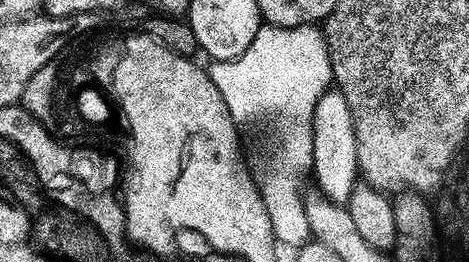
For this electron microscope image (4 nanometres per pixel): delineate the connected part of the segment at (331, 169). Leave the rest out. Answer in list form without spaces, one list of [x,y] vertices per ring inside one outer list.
[[[329,90],[318,98],[314,106],[312,137],[314,138],[314,154],[310,172],[311,175],[316,175],[315,187],[326,199],[333,200],[336,204],[347,205],[350,190],[358,182],[358,169],[354,122],[350,118],[350,106],[346,106],[346,98],[342,98],[340,92]]]

